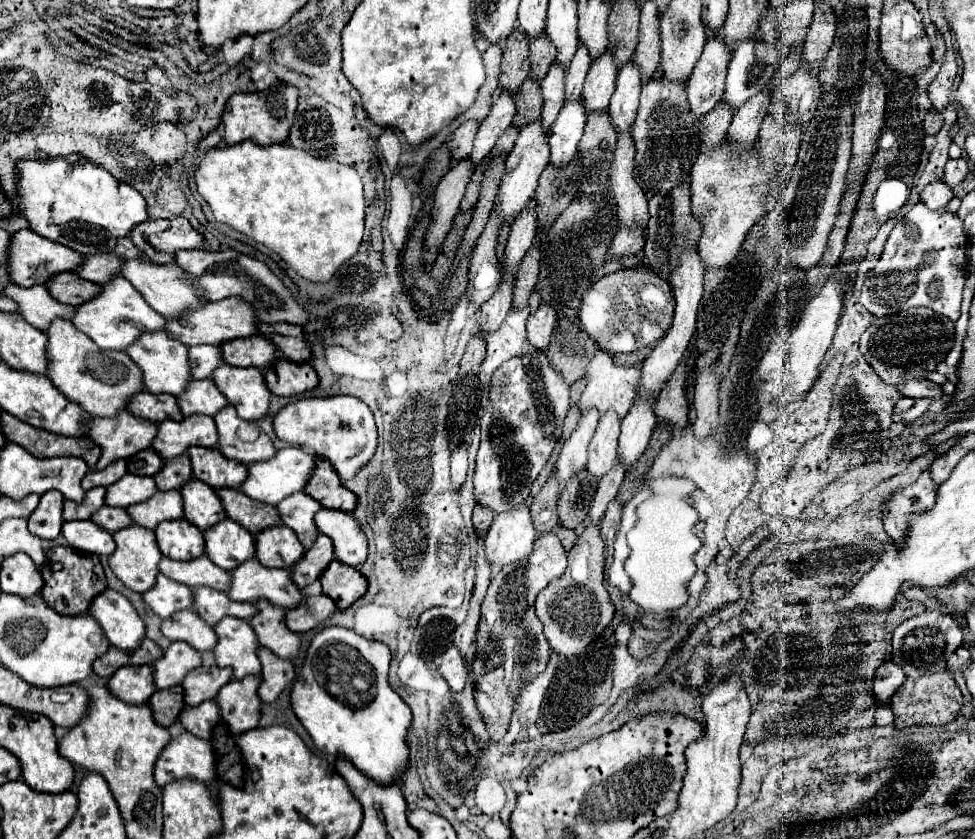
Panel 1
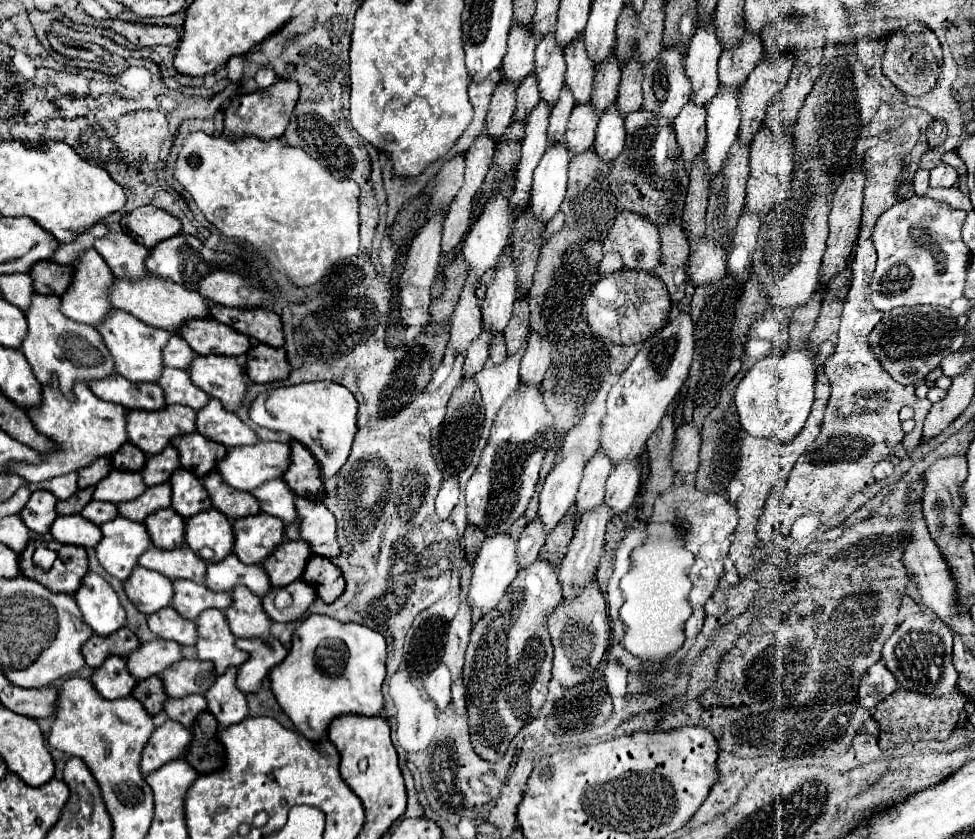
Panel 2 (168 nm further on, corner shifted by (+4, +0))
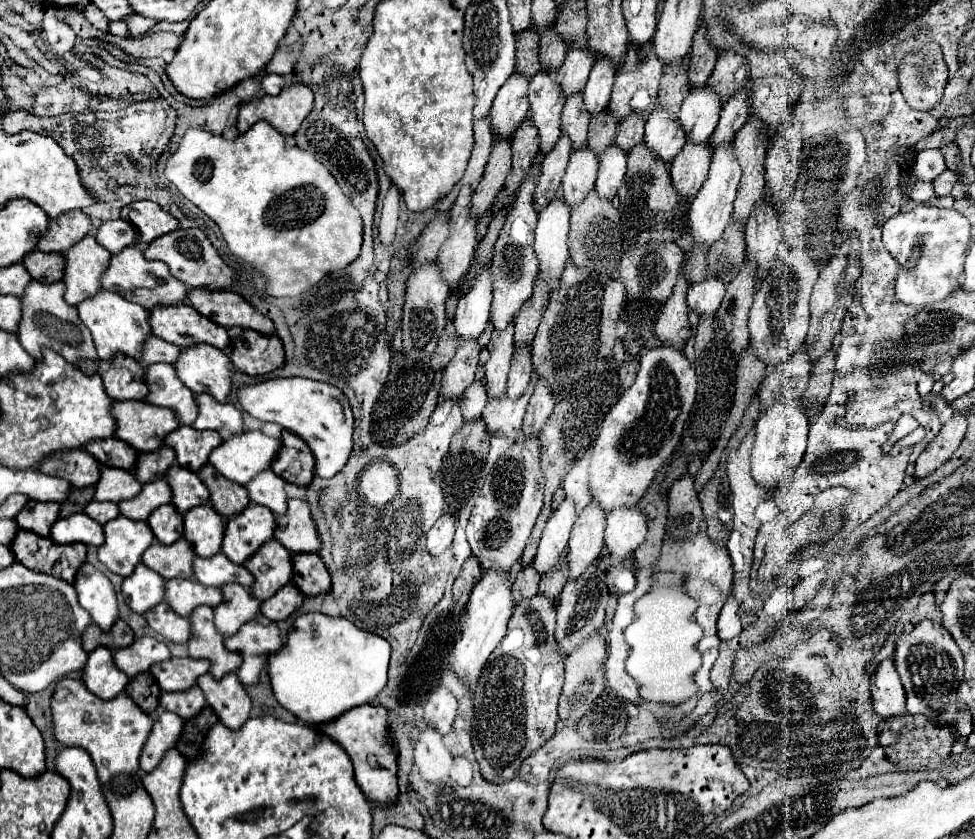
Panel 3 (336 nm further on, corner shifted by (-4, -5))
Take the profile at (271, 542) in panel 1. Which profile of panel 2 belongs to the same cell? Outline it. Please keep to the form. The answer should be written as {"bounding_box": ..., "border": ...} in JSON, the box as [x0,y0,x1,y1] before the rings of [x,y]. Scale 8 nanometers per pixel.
{"bounding_box":[233,514,285,564],"border":[[[269,514],[261,516],[247,516],[233,522],[235,530],[235,556],[245,564],[263,564],[283,542],[285,542],[285,524],[279,518],[273,518]]]}

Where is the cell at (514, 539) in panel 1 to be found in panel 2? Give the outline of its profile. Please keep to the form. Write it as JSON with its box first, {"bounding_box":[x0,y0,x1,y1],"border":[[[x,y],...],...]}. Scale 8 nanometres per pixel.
{"bounding_box":[469,532,519,622],"border":[[[503,532],[501,536],[487,536],[477,558],[473,564],[473,578],[471,578],[471,590],[469,590],[469,604],[473,610],[473,622],[483,618],[491,608],[497,606],[513,578],[517,576],[519,564],[517,564],[517,540],[509,534]]]}

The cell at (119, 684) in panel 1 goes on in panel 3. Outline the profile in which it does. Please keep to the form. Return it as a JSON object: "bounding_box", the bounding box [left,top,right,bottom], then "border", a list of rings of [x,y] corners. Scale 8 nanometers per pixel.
{"bounding_box":[81,647,129,699],"border":[[[107,647],[93,649],[81,673],[83,673],[85,687],[101,699],[117,697],[119,693],[125,691],[125,685],[129,681],[129,677],[121,669],[115,667],[111,649]]]}

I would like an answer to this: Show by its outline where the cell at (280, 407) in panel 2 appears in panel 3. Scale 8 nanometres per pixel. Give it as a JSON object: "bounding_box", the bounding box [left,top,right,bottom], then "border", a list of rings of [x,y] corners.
{"bounding_box":[237,377,353,477],"border":[[[277,377],[241,385],[237,389],[237,399],[241,407],[253,417],[261,421],[273,421],[283,429],[299,435],[313,453],[315,475],[333,477],[347,463],[353,447],[353,413],[341,389],[303,377]]]}

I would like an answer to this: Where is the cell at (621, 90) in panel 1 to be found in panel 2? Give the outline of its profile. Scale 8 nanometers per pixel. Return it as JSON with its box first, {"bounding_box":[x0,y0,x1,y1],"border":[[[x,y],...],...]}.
{"bounding_box":[595,102,625,162],"border":[[[613,102],[601,114],[599,128],[595,134],[595,150],[603,160],[611,162],[621,154],[623,146],[625,146],[625,116],[621,116],[617,102]]]}

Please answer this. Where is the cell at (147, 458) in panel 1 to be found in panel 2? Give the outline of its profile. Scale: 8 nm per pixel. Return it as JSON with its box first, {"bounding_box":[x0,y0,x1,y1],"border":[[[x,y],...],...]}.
{"bounding_box":[111,442,147,472],"border":[[[127,442],[121,450],[117,450],[117,454],[111,456],[113,468],[125,470],[125,472],[141,472],[141,468],[145,466],[145,460],[147,456],[141,452],[141,448],[137,448],[131,442]]]}

